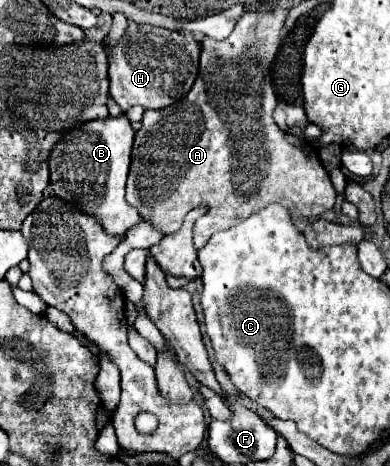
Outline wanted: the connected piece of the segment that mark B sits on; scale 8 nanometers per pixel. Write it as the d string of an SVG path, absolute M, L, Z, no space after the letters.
M126 114L106 120L90 120L66 132L48 156L50 186L60 200L72 202L80 212L94 216L104 232L124 238L130 228L140 222L138 212L126 202L124 186L130 168L130 152L134 144L134 128Z

